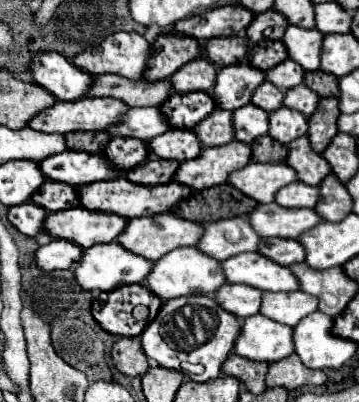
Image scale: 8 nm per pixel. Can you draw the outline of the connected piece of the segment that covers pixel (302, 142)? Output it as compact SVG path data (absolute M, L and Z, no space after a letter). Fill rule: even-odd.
M299 137L289 143L289 155L285 163L293 167L297 179L307 185L319 185L319 181L331 173L327 161L323 161L323 157L311 149L307 137Z

